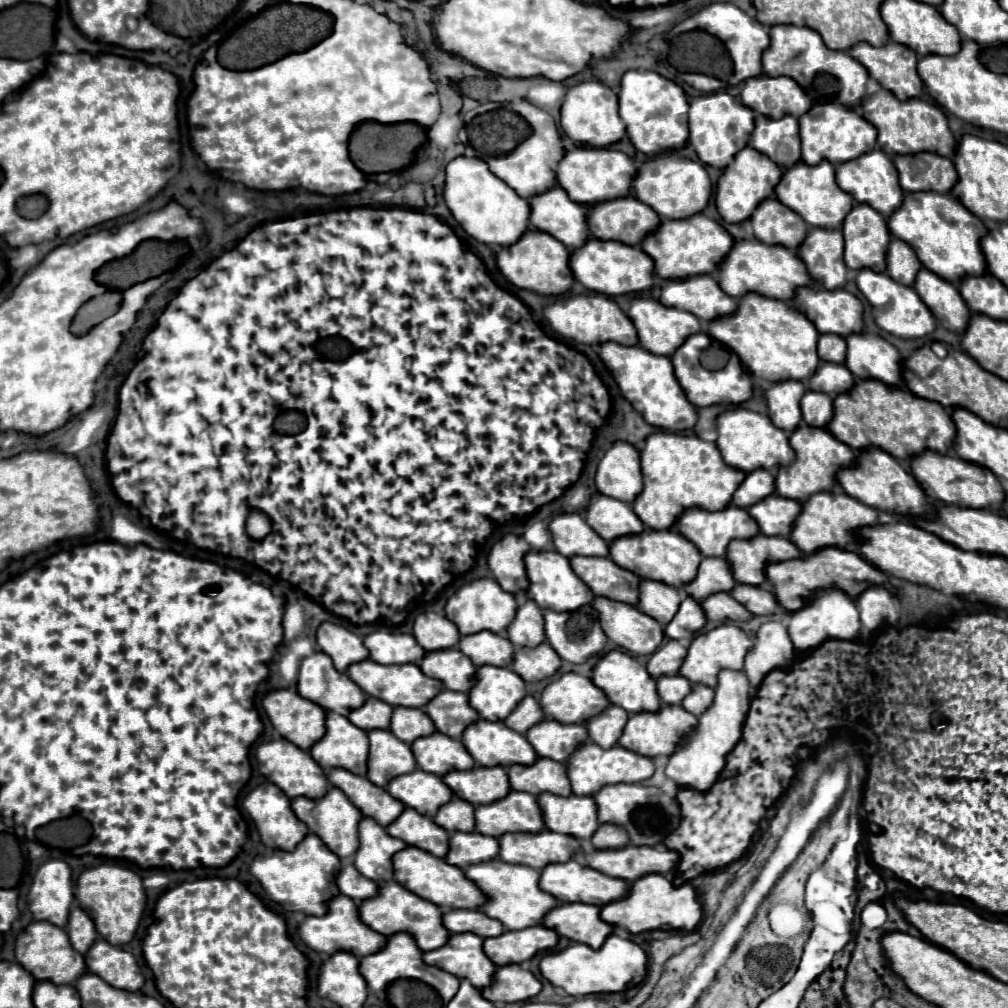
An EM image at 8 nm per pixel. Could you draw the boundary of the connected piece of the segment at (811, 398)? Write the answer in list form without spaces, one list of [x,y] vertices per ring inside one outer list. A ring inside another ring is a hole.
[[[808,391],[802,397],[802,415],[810,427],[826,427],[834,415],[834,399],[826,393]]]

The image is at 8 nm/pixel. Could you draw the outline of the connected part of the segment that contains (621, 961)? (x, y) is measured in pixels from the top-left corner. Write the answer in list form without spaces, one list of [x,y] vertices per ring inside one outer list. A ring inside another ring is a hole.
[[[610,935],[600,949],[592,949],[584,943],[572,943],[568,949],[548,953],[540,961],[542,975],[554,985],[562,987],[568,995],[584,997],[590,993],[616,993],[638,985],[646,975],[646,953],[630,939]]]

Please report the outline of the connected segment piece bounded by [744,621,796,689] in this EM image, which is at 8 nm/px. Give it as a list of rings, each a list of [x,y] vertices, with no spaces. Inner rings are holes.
[[[776,621],[764,623],[756,635],[754,649],[746,655],[744,663],[744,673],[752,689],[758,689],[770,671],[790,667],[790,659],[794,659],[794,655],[796,651],[788,637],[786,625]]]

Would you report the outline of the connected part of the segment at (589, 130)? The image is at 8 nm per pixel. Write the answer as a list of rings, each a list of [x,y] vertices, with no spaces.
[[[584,81],[576,87],[570,87],[560,113],[562,129],[578,143],[586,143],[590,147],[608,147],[626,135],[626,127],[618,115],[618,95],[600,81]]]

